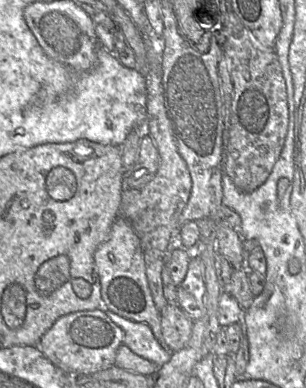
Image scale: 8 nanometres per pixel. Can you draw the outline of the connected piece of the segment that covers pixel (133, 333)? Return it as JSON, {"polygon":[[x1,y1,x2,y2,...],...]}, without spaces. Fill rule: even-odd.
{"polygon":[[101,308,106,315,123,331,123,345,136,355,162,367,171,357,171,351,164,349,145,323,124,318]]}

